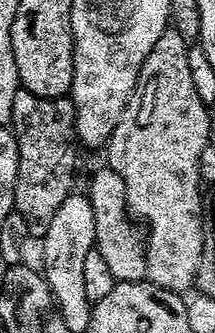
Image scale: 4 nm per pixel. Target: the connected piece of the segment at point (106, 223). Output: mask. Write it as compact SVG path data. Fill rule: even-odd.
M101 166L92 176L88 184L86 195L94 212L94 234L96 242L94 251L102 254L110 274L121 284L126 282L138 282L148 275L146 270L146 258L144 257L145 237L135 228L133 217L128 210L126 202L126 182L114 174L114 170L107 166Z

